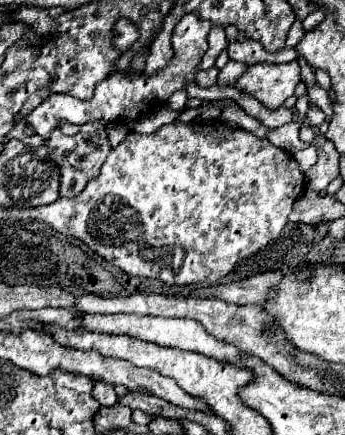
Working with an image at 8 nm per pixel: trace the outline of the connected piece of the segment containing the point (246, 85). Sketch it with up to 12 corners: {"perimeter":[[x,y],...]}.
{"perimeter":[[298,60],[250,66],[236,88],[276,110],[300,82]]}

